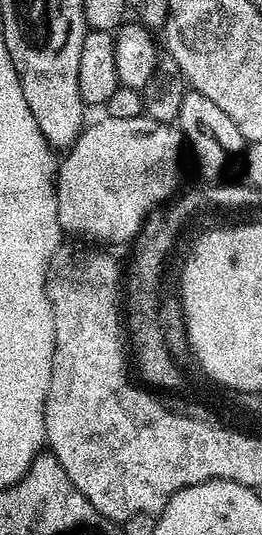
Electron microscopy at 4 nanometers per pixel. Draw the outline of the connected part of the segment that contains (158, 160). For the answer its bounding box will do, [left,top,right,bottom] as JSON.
[55,114,183,245]

